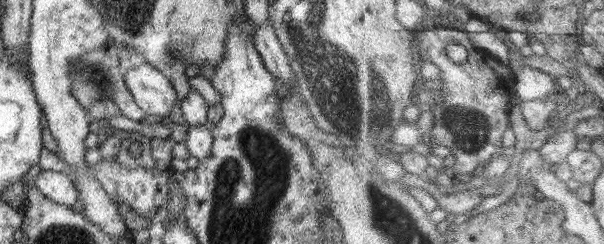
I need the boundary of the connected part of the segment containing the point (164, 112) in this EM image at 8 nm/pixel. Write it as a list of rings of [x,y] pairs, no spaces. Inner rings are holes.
[[[146,63],[129,68],[124,72],[124,78],[127,89],[143,112],[161,118],[170,115],[177,93],[164,70]]]

